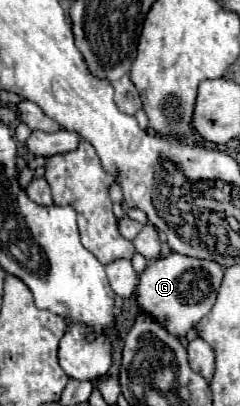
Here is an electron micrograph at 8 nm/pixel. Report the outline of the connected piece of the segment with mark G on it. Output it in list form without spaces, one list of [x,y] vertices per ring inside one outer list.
[[[171,253],[169,257],[161,257],[151,265],[147,265],[147,269],[141,273],[137,287],[137,303],[145,313],[165,323],[169,333],[181,337],[193,325],[197,325],[203,315],[211,311],[223,279],[221,273],[223,267],[217,265],[215,261],[193,259],[179,253]]]

